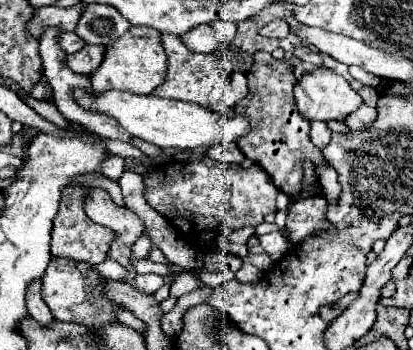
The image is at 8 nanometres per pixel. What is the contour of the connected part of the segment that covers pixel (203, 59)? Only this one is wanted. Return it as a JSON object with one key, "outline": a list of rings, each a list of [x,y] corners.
{"outline":[[[163,34],[161,42],[165,48],[165,54],[167,54],[167,78],[151,94],[161,96],[161,98],[175,98],[175,100],[183,100],[183,102],[193,102],[193,104],[199,104],[207,110],[217,110],[221,96],[223,96],[223,86],[229,78],[229,72],[225,70],[223,60],[217,58],[215,54],[191,52],[175,34]]]}

